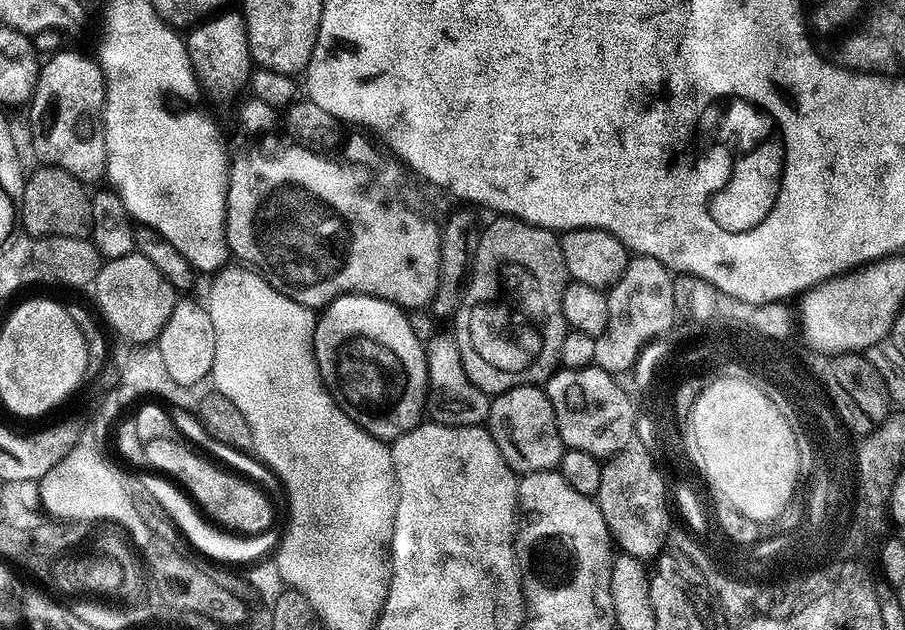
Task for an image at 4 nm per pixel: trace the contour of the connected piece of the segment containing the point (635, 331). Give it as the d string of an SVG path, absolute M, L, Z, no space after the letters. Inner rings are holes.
M633 255L622 278L607 289L610 319L606 330L596 337L593 365L613 374L631 373L647 344L668 336L673 331L678 309L674 302L673 273L658 258Z

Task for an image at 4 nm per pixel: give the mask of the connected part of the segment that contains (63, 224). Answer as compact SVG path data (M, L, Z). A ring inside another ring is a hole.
M40 166L37 169L24 182L24 193L18 209L18 220L22 228L24 224L32 238L65 236L89 239L92 234L92 196L89 189L61 168Z

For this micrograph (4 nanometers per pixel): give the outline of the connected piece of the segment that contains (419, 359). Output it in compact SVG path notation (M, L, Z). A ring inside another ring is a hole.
M340 296L319 313L314 330L314 354L320 377L334 402L338 402L341 410L375 440L397 440L421 423L426 412L428 390L426 354L424 344L414 338L414 330L410 330L405 309L373 296Z

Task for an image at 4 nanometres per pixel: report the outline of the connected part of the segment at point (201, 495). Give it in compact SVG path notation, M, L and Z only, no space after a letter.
M196 451L192 460L164 460L164 464L176 464L176 475L172 479L176 481L180 472L184 472L184 480L192 480L192 489L188 492L197 499L199 505L208 508L213 516L224 520L225 524L232 524L232 527L245 529L247 532L264 528L264 524L268 524L268 512L274 507L273 501L267 500L250 481L243 480L232 472L223 472L207 455L196 460L199 453Z

